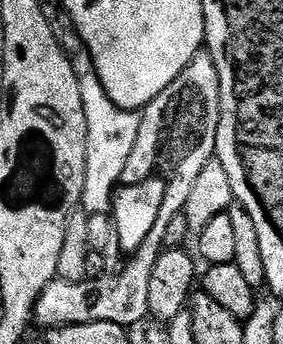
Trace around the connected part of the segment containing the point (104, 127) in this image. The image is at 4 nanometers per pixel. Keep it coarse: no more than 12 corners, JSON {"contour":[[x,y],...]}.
{"contour":[[97,72],[79,79],[87,119],[80,206],[110,210],[142,116],[115,105]]}

